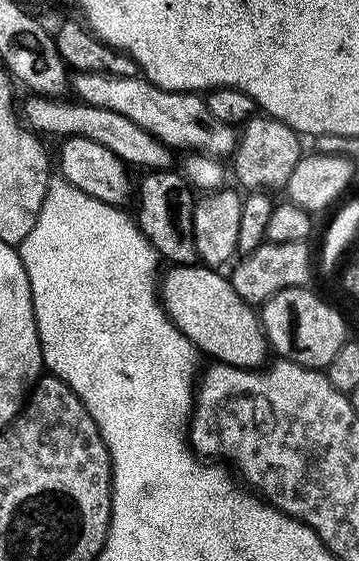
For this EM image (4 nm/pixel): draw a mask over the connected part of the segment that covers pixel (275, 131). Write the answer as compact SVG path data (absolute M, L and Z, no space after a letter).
M255 114L241 125L238 133L238 145L232 153L232 176L235 176L243 184L241 187L246 190L285 189L288 178L292 176L292 170L296 168L296 162L303 158L302 143L303 137L284 122L273 120L265 114Z

